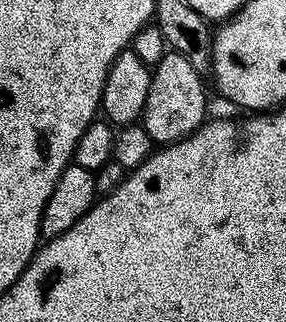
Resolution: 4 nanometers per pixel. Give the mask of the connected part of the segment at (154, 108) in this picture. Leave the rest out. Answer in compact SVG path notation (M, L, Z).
M173 50L167 53L167 56L159 58L158 65L153 65L148 86L148 100L144 102L140 121L142 129L158 146L175 144L185 136L191 136L195 130L202 127L208 116L208 100L206 104L203 77L194 69L192 62L188 62L188 58Z

